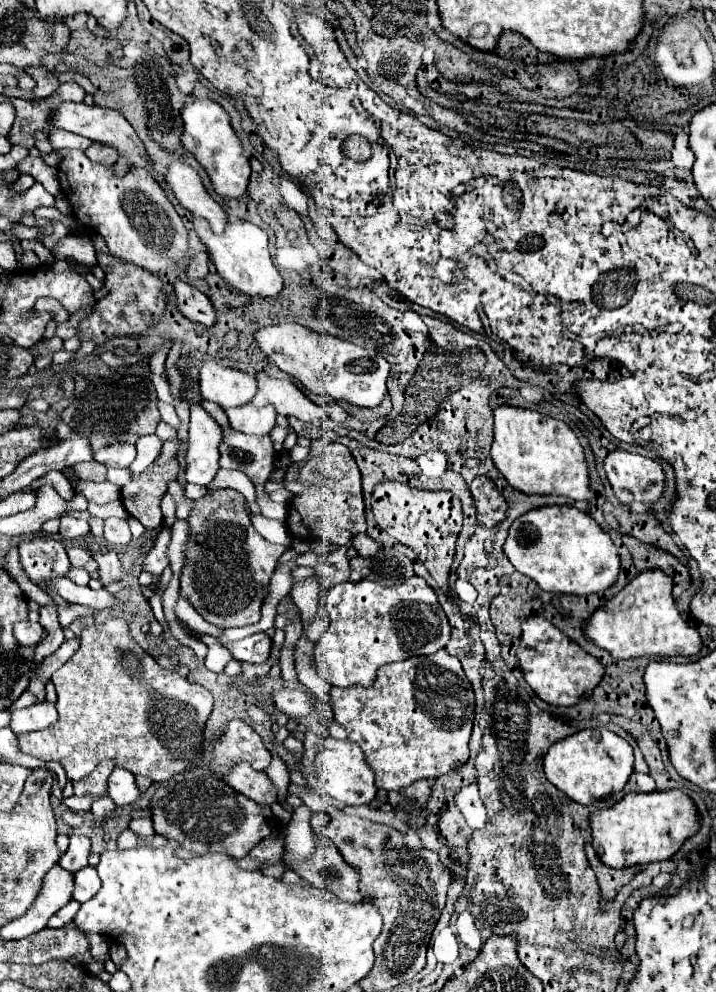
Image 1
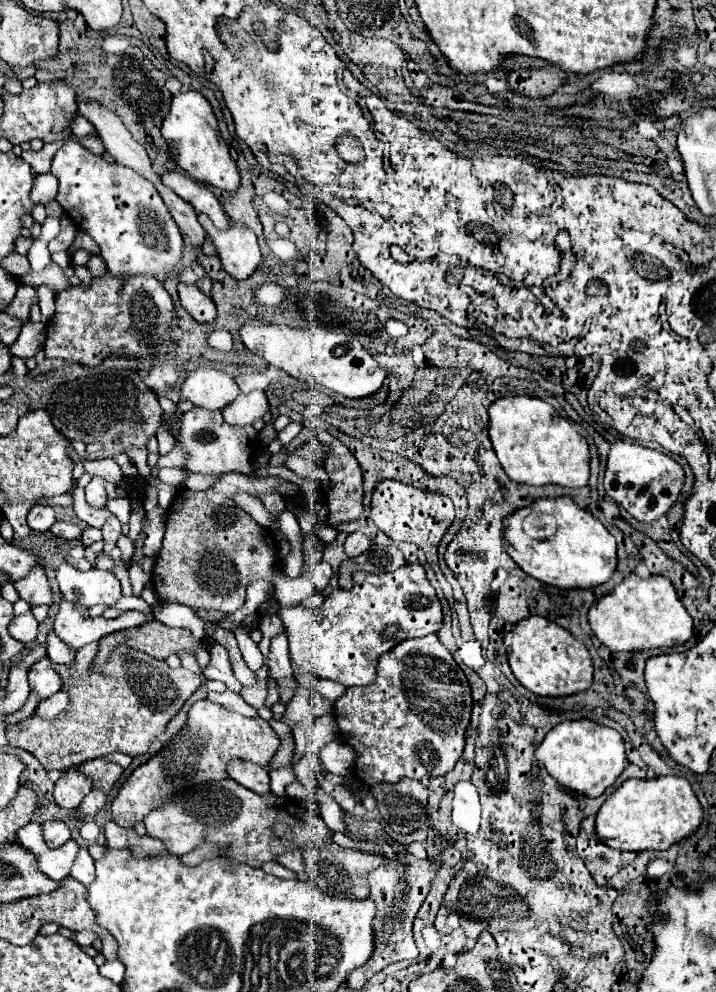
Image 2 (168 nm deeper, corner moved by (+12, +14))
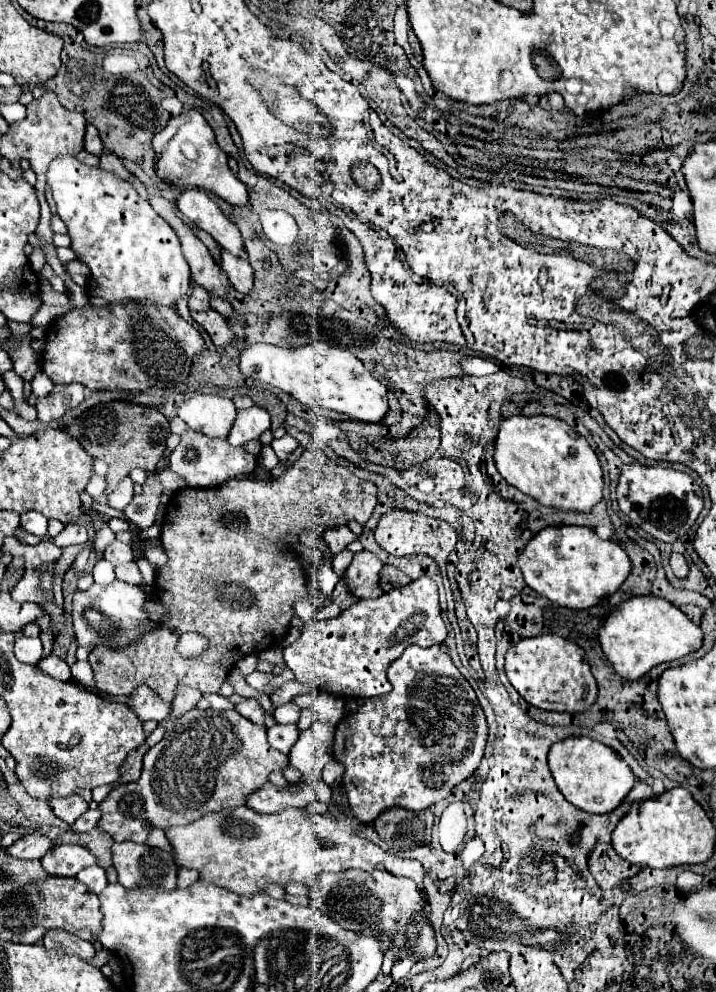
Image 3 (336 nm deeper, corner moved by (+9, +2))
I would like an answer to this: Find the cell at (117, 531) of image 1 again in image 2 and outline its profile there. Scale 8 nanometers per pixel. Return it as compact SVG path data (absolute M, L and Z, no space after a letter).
M110 515L106 519L106 523L102 525L102 533L104 533L104 541L114 541L116 543L120 533L122 533L122 523L114 515Z

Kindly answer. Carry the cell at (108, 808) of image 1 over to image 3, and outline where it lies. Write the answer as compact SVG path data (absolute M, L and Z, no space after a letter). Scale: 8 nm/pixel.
M87 809L87 813L83 813L83 815L73 823L73 829L79 831L79 833L87 833L87 831L91 831L91 829L97 825L99 817L101 817L101 811L99 811L99 809Z

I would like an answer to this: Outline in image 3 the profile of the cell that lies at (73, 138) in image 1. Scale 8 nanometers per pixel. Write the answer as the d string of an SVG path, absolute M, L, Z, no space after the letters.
M87 125L87 133L85 133L85 151L93 153L93 155L101 155L103 151L103 143L99 139L99 133L93 125Z

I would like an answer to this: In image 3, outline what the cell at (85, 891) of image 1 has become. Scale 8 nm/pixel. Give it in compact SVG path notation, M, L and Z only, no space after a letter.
M93 865L93 867L87 867L83 871L77 873L77 879L81 883L85 883L93 893L101 893L105 887L107 887L107 877L105 877L105 869L99 867L99 865Z

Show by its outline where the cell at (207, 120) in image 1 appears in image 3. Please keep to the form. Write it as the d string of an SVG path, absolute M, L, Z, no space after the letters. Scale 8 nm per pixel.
M187 111L177 117L171 117L165 129L155 133L153 139L155 151L155 173L161 181L173 187L189 189L197 187L211 191L231 205L247 205L247 187L233 175L227 165L227 155L219 149L215 133L199 111Z

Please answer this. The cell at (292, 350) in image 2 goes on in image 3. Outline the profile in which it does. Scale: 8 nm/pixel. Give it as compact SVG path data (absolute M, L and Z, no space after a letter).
M315 341L297 349L255 343L241 353L239 367L243 375L269 383L307 407L325 407L343 413L353 421L381 423L389 411L387 387L375 379L351 351L331 347L323 341Z

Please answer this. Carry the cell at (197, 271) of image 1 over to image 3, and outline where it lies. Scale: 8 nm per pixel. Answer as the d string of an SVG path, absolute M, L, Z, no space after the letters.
M193 287L191 297L189 297L189 309L191 311L207 311L209 309L209 299L211 299L211 295L205 289Z

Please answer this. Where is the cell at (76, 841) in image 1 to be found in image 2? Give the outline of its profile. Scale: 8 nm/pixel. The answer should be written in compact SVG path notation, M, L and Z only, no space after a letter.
M46 821L42 827L44 827L44 841L50 849L56 849L70 839L70 829L62 821Z

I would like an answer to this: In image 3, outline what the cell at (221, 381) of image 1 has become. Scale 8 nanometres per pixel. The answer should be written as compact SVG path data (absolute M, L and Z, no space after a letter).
M197 393L179 407L179 417L187 423L187 427L211 439L227 437L233 427L235 415L237 409L233 401L219 395Z

